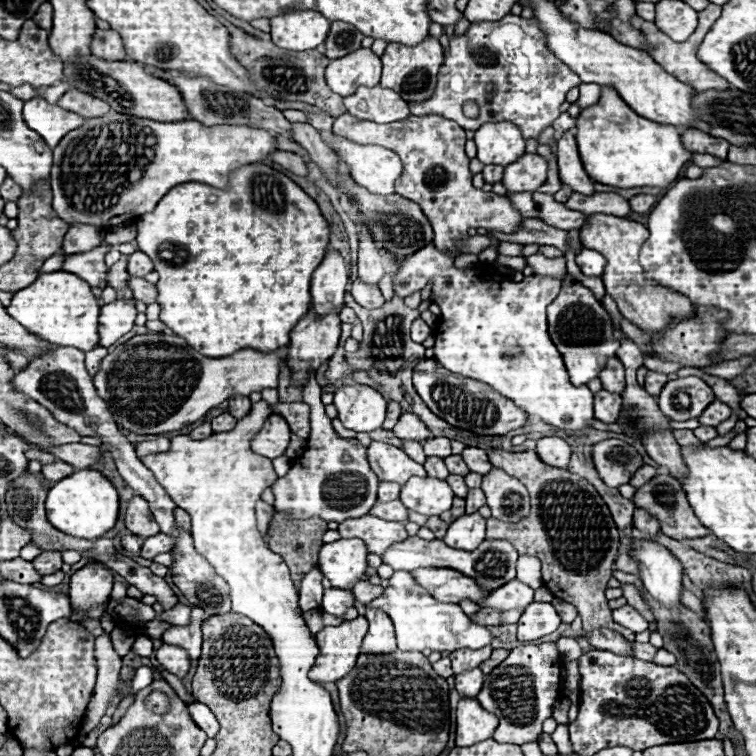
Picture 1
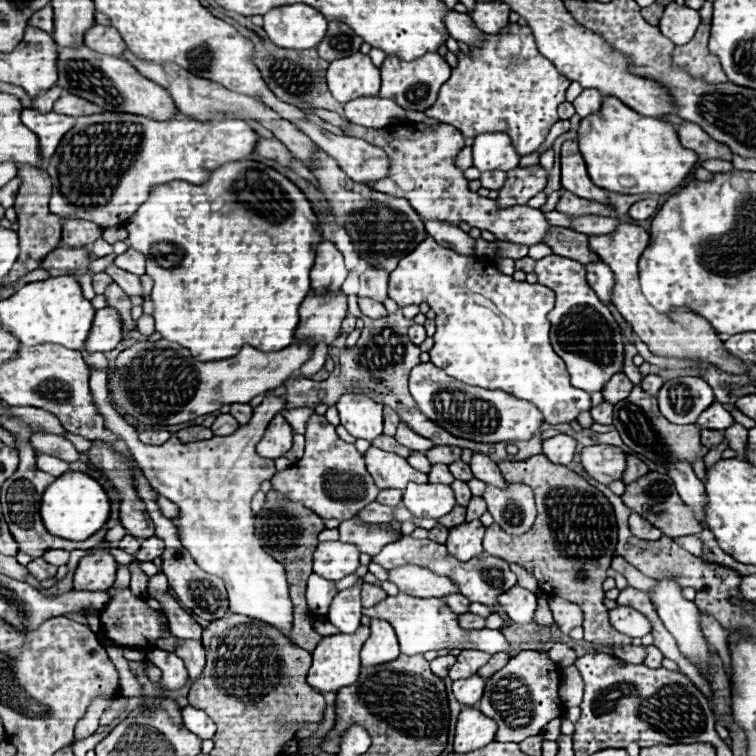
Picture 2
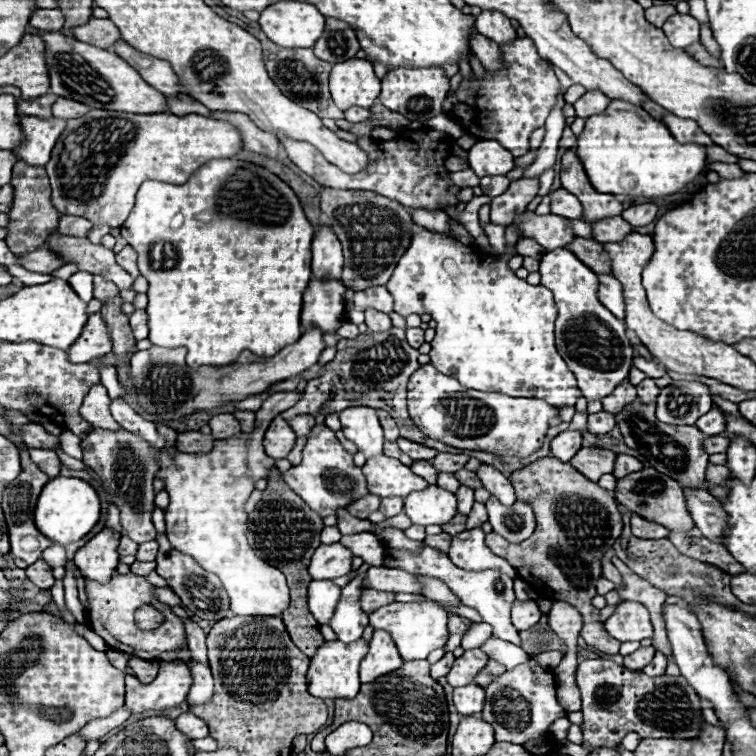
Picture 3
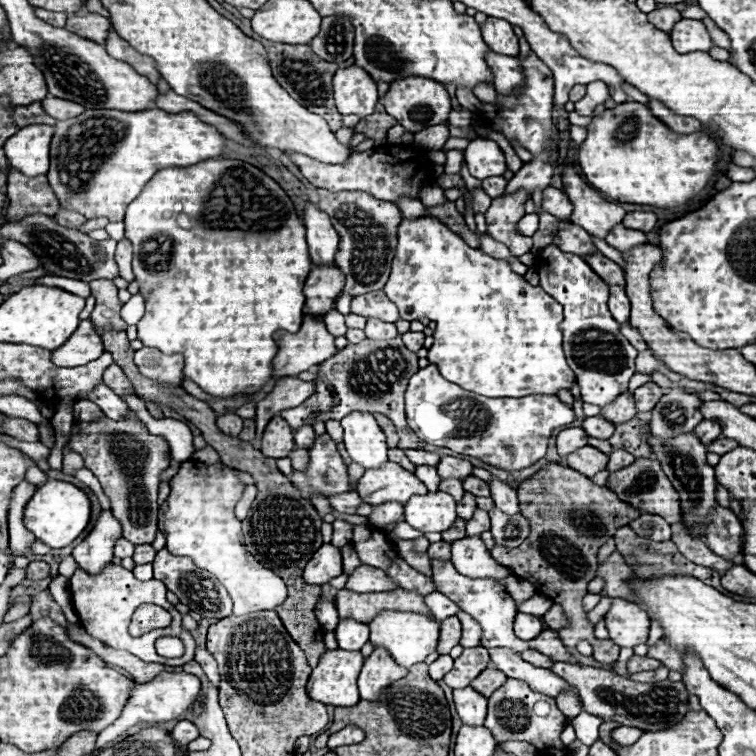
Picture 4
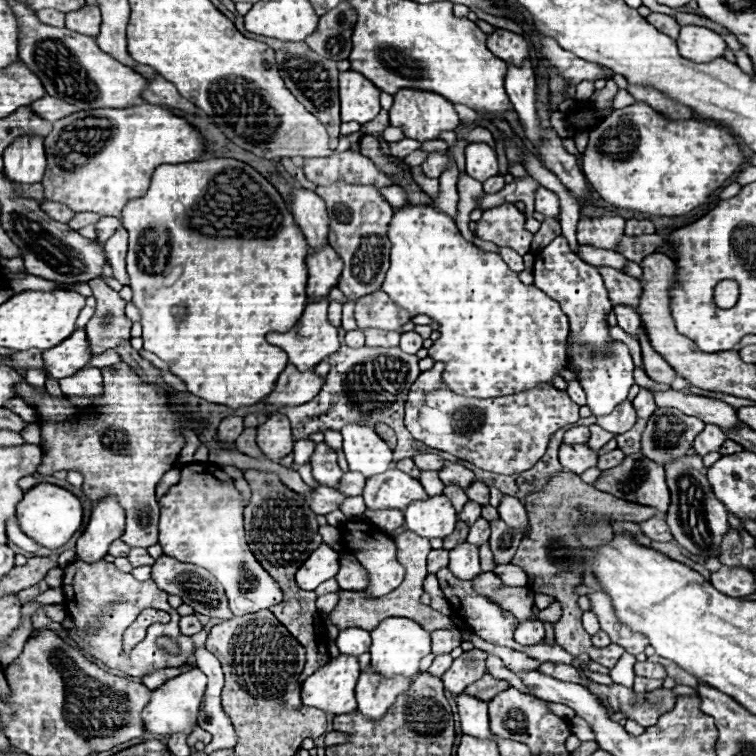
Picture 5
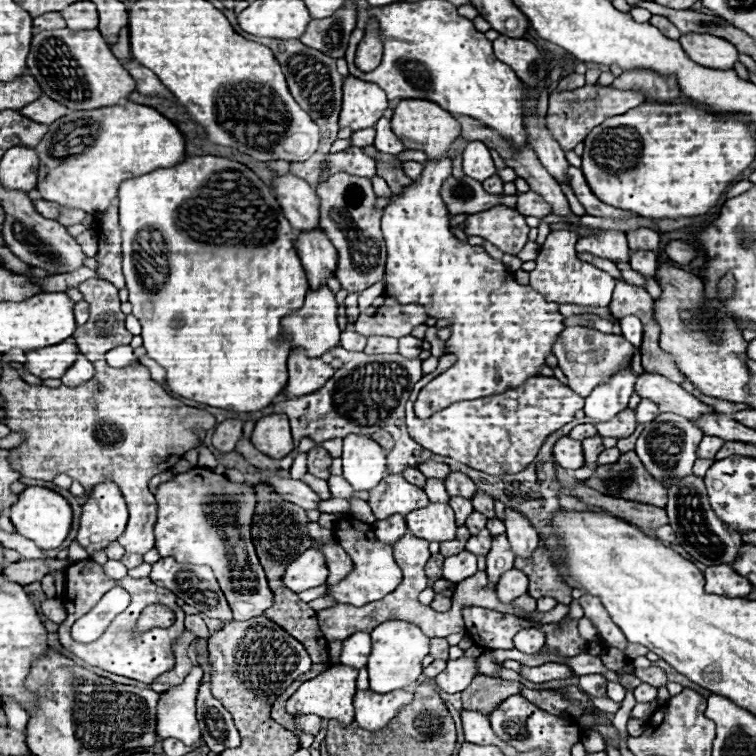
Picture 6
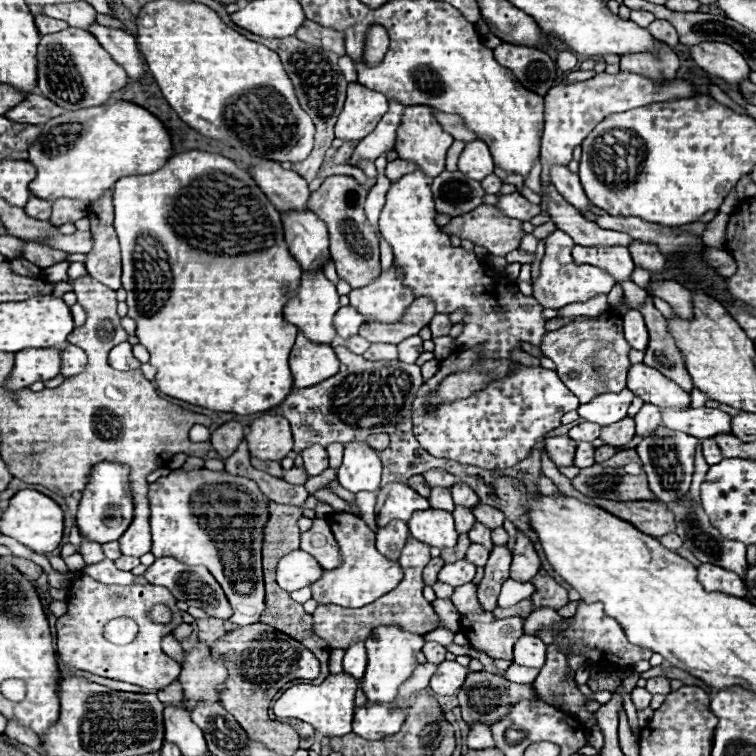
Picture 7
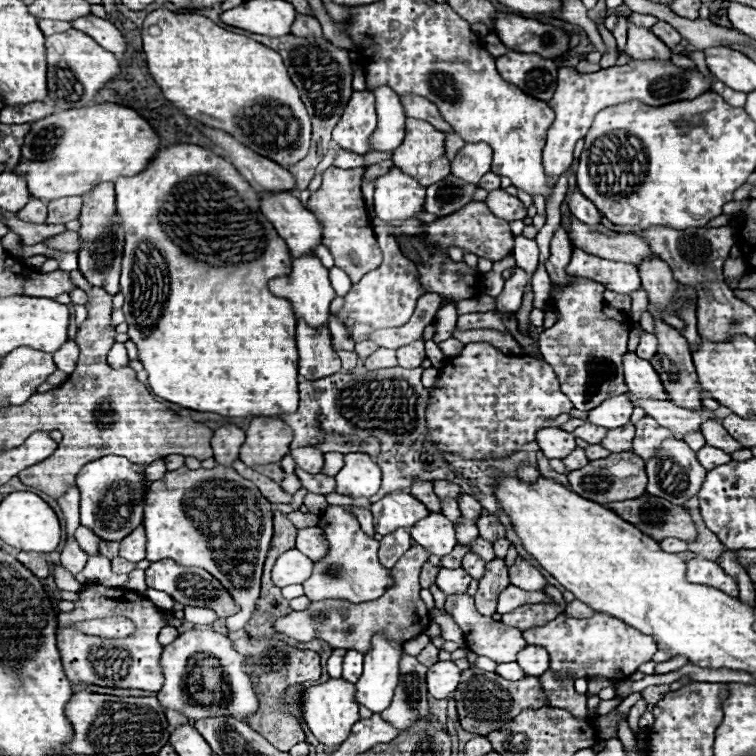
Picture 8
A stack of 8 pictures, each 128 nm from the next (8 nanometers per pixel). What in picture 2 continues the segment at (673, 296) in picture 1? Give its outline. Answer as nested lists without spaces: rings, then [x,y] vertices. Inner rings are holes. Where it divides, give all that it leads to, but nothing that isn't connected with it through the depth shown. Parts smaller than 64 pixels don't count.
[[[620,222],[618,232],[612,232],[610,236],[588,238],[590,250],[596,252],[600,256],[600,260],[606,262],[616,276],[614,288],[612,288],[612,302],[618,308],[618,312],[624,316],[624,320],[632,326],[632,330],[640,336],[640,340],[648,344],[648,348],[654,354],[688,358],[694,362],[704,360],[708,364],[718,366],[720,370],[724,370],[728,374],[744,374],[746,364],[742,360],[736,360],[734,356],[730,356],[724,350],[724,342],[718,340],[718,334],[714,332],[714,328],[710,328],[708,320],[702,320],[702,316],[694,316],[694,312],[690,312],[690,308],[682,308],[682,312],[670,312],[670,314],[662,316],[644,298],[644,294],[640,290],[640,282],[638,282],[638,258],[646,250],[648,240],[650,240],[650,236],[644,228],[626,224],[626,222]]]

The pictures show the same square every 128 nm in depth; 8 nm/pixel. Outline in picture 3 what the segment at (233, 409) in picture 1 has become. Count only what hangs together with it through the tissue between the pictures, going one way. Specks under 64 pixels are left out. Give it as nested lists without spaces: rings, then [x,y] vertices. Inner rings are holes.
[[[236,410],[234,416],[238,418],[238,422],[240,422],[240,426],[242,426],[242,432],[252,432],[252,428],[254,428],[254,412]]]

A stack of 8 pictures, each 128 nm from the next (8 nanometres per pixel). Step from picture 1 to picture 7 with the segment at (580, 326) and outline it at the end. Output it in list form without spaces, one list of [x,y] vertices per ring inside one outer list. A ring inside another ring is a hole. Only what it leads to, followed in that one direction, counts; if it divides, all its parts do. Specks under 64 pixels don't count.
[[[556,230],[546,238],[546,254],[540,262],[540,276],[532,280],[534,298],[544,308],[560,308],[560,304],[572,302],[588,302],[600,294],[608,296],[610,290],[616,286],[616,280],[608,272],[602,272],[602,268],[594,268],[590,264],[574,264],[572,246],[574,240],[562,230]],[[624,388],[622,392],[606,392],[586,404],[582,404],[578,408],[578,414],[588,422],[608,426],[626,416],[632,398],[634,398],[634,394],[628,388]]]

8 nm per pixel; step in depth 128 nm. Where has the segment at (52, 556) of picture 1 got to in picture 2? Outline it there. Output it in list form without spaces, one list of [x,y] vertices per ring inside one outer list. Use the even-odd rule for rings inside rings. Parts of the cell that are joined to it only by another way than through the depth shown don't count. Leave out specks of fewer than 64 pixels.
[[[40,556],[38,560],[32,560],[32,562],[28,564],[28,568],[30,568],[30,574],[32,574],[34,578],[38,578],[38,580],[54,578],[54,576],[56,576],[56,570],[58,570],[58,566],[46,562],[42,556]]]

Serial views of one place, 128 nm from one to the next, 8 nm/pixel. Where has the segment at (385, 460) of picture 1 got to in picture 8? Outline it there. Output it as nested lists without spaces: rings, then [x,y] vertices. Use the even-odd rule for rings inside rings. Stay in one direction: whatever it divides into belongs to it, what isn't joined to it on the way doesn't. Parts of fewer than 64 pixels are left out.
[[[390,492],[370,506],[378,534],[390,534],[396,528],[410,528],[430,510],[408,492]]]

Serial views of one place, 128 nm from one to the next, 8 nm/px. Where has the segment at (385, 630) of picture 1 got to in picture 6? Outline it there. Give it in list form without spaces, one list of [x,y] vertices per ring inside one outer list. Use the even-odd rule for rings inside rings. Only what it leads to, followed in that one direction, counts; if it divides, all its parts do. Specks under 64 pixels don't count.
[[[358,690],[354,696],[354,708],[356,708],[356,722],[364,730],[382,730],[402,706],[410,704],[412,694],[406,690],[390,692],[386,696],[378,696],[370,690]]]

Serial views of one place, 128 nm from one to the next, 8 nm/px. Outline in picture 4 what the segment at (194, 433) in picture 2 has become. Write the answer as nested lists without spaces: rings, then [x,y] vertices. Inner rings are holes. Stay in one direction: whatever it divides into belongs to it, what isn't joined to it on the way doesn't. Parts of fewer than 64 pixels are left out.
[[[204,446],[204,448],[196,448],[194,454],[192,454],[192,460],[198,460],[198,462],[204,462],[204,464],[214,464],[214,462],[220,462],[220,456],[216,454],[214,448],[210,446]]]

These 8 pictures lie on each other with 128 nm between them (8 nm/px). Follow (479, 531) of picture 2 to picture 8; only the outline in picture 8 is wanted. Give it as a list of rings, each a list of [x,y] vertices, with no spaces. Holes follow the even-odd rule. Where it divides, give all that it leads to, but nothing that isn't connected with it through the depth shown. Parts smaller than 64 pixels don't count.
[[[440,568],[436,584],[444,594],[460,594],[460,592],[466,592],[470,580],[472,576],[464,568],[454,568],[454,570]]]

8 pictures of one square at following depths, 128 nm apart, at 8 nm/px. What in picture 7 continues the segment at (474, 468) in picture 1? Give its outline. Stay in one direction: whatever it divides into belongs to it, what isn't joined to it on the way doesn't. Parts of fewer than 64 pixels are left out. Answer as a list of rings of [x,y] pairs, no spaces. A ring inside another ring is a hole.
[[[516,530],[516,544],[514,544],[514,560],[510,568],[510,578],[520,582],[530,582],[540,568],[540,558],[534,550],[534,542]]]

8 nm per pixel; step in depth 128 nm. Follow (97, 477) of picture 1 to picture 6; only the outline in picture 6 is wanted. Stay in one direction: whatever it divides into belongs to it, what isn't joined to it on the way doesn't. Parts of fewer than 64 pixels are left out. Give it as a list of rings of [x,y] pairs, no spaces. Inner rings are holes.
[[[28,486],[18,496],[18,502],[10,508],[10,520],[16,528],[16,534],[36,542],[36,546],[42,550],[52,550],[52,548],[58,548],[66,540],[72,528],[72,506],[68,504],[64,496],[60,496],[54,490],[40,488],[40,486]]]

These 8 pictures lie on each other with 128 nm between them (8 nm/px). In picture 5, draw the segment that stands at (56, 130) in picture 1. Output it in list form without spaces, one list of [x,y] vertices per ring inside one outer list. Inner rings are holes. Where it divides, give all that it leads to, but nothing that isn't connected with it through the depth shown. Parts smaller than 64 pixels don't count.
[[[22,136],[22,140],[14,140],[10,148],[4,152],[4,172],[12,182],[34,184],[40,182],[46,170],[46,156],[44,156],[44,138],[42,136]]]

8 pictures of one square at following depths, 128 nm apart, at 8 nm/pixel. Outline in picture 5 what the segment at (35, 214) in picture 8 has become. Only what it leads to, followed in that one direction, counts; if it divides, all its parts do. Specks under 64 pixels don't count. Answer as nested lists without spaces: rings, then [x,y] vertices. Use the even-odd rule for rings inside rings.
[[[44,202],[44,204],[42,204],[42,210],[44,210],[50,218],[54,218],[54,220],[58,220],[58,222],[62,222],[62,224],[68,224],[68,222],[76,216],[76,212],[72,212],[70,208],[66,208],[64,204],[58,204],[58,202]]]

